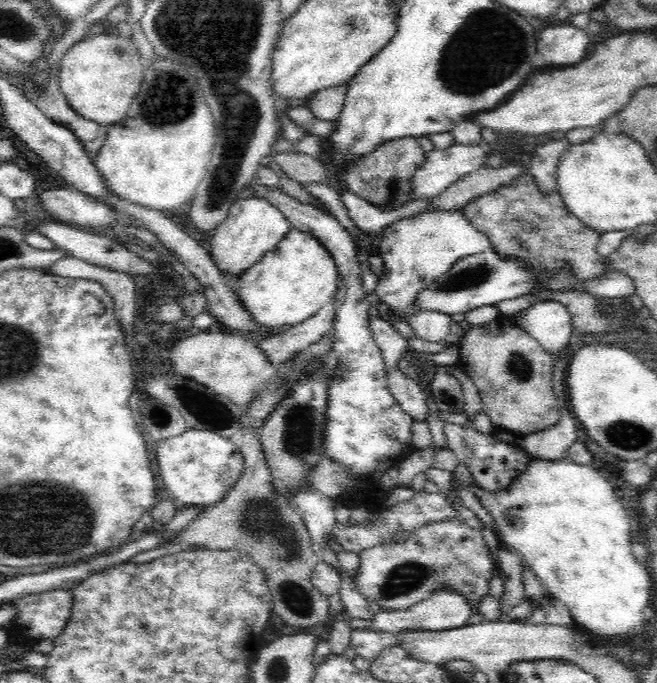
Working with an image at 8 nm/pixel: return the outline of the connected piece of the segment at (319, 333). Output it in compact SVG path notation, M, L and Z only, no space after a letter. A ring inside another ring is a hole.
M334 297L328 305L324 305L316 314L304 319L297 325L284 328L281 333L262 339L257 346L267 354L274 366L292 360L294 354L318 342L323 336L333 332L335 324Z

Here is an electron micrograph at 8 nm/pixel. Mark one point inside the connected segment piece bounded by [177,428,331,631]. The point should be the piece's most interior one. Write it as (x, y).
(253, 518)

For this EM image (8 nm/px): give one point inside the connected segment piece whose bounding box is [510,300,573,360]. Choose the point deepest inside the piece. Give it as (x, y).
(549, 322)

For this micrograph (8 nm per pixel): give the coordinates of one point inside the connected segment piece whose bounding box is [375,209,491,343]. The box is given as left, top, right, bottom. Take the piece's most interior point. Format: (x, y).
(416, 250)

